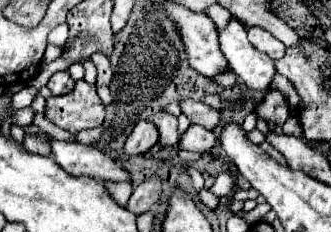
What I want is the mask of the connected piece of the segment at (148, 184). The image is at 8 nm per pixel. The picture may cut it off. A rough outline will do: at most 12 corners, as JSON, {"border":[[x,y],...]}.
{"border":[[161,178],[133,188],[127,210],[143,214],[161,196]]}

